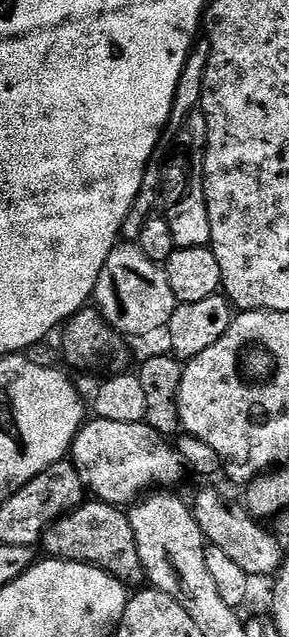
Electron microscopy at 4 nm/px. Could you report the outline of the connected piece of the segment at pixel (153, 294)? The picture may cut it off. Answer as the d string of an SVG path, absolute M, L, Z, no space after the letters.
M122 241L108 253L104 269L96 281L92 296L93 306L104 317L106 324L123 337L150 335L153 331L169 328L170 318L179 301L168 285L165 270L159 264L148 261L137 242Z

